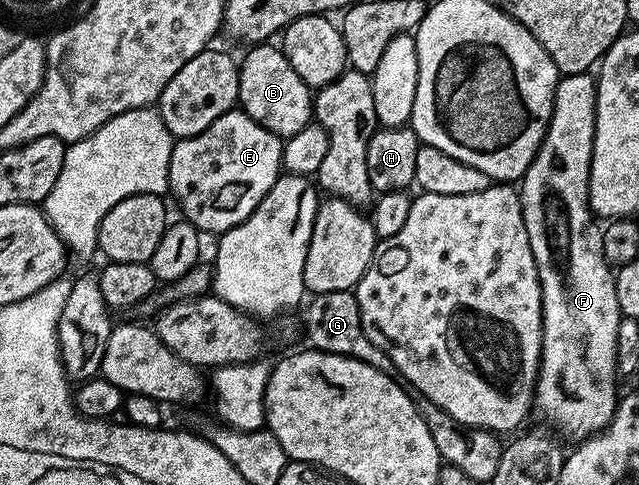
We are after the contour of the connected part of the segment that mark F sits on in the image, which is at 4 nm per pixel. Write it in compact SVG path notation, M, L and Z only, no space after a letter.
M563 75L559 79L546 137L520 181L522 217L542 287L542 362L538 365L538 384L534 387L536 408L574 442L581 442L608 427L620 399L616 330L623 315L616 302L612 265L604 254L603 229L600 224L598 228L599 221L590 206L597 93L593 75Z

